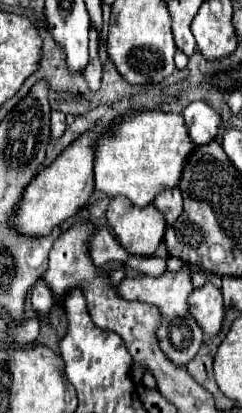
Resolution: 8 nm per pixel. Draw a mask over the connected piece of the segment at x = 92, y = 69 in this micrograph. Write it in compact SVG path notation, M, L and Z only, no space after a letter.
M91 23L91 29L89 29L89 63L83 71L83 77L87 81L87 85L91 87L91 91L97 91L99 85L101 85L101 71L103 71L103 65L101 65L101 59L99 59L99 31L97 27Z

